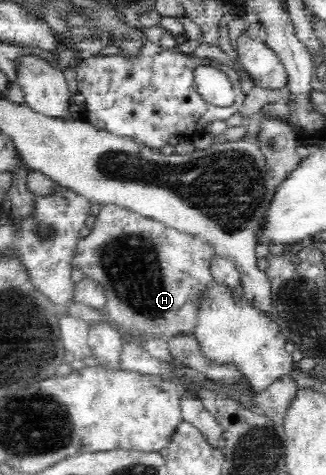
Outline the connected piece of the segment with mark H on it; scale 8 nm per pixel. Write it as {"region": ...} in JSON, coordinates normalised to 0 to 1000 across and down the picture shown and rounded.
{"region":[[[347,427],[313,432],[313,442],[307,442],[307,451],[294,457],[291,469],[276,493],[258,505],[245,501],[239,516],[230,520],[227,535],[215,539],[215,558],[221,558],[221,564],[245,564],[264,585],[307,596],[307,602],[313,602],[328,621],[325,653],[337,672],[350,674],[368,688],[368,695],[380,699],[445,699],[445,703],[463,703],[506,718],[521,707],[540,707],[540,703],[589,705],[598,674],[598,636],[601,627],[607,627],[607,615],[623,611],[656,587],[644,577],[644,543],[660,535],[656,522],[638,509],[626,507],[626,503],[607,499],[607,495],[558,491],[531,480],[515,480],[494,467],[479,467],[466,459],[436,457],[383,436],[368,436]]]}

